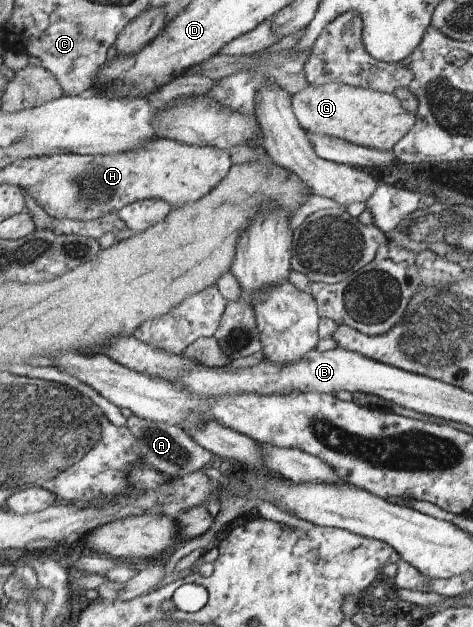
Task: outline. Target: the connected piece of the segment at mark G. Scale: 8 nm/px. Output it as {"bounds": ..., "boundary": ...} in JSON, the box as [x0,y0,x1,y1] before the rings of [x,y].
{"bounds":[293,84,417,151],"boundary":[[[309,84],[302,92],[295,94],[293,108],[307,132],[338,136],[365,147],[385,151],[393,151],[396,144],[410,134],[417,121],[417,114],[406,110],[395,93],[347,84]]]}

